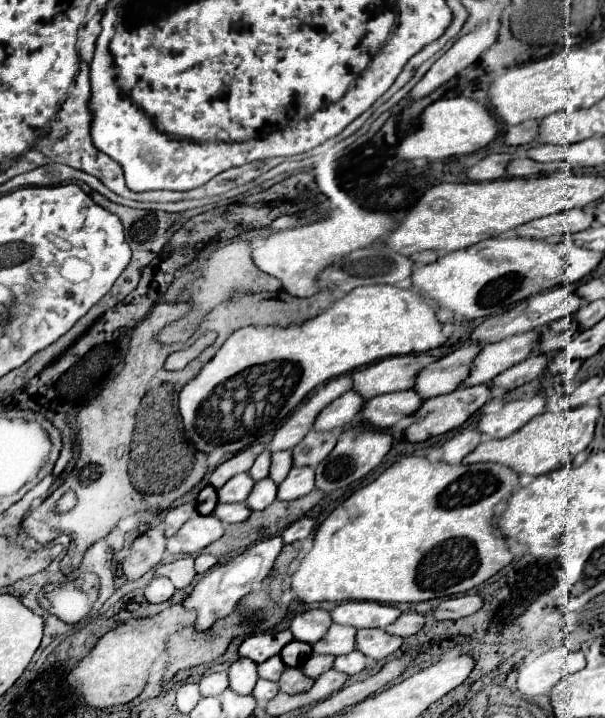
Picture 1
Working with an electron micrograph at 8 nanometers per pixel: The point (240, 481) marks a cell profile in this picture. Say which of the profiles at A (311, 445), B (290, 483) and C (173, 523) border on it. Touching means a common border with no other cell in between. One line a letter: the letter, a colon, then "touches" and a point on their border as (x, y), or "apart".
A: apart
B: apart
C: apart

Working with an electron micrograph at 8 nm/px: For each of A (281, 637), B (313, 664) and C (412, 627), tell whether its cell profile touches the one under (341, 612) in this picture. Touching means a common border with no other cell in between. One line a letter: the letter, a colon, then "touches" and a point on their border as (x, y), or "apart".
A: apart
B: apart
C: touches (393, 621)

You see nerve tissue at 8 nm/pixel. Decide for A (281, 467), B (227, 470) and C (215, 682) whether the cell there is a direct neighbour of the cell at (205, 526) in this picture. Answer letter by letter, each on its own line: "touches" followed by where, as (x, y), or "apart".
A: apart
B: apart
C: apart

